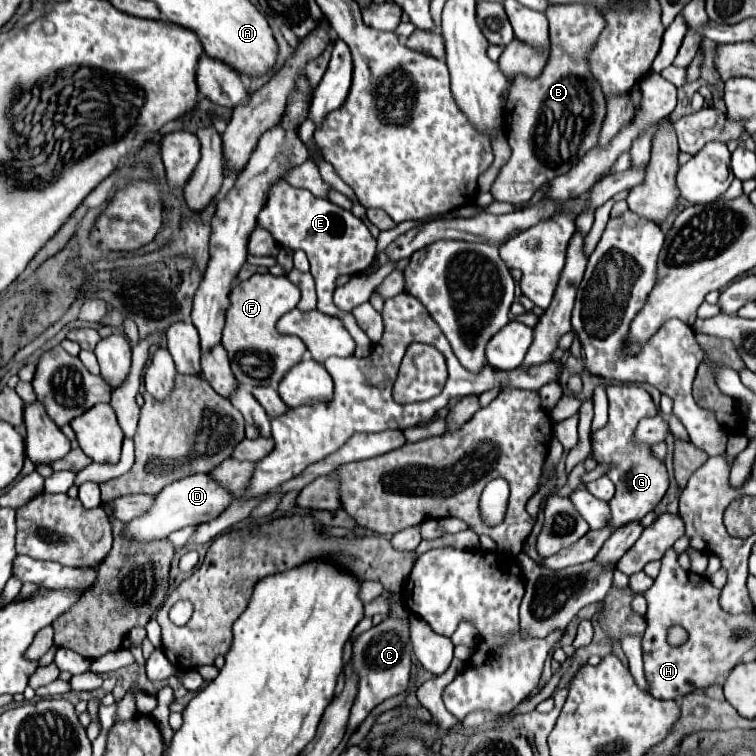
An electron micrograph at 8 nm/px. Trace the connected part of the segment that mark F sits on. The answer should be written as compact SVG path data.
M256 274L244 284L236 284L230 292L230 306L226 310L226 326L222 332L222 346L228 350L228 356L232 358L240 350L252 350L268 354L274 362L270 368L270 374L264 374L264 386L278 388L278 382L282 376L298 364L304 354L304 342L296 336L286 336L276 330L276 322L280 316L296 308L300 300L300 290L296 284L288 280L288 276L272 276L272 274Z

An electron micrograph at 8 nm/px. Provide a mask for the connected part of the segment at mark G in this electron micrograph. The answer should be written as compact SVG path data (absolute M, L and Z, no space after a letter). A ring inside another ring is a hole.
M608 386L608 424L592 434L592 454L598 462L610 462L612 468L608 478L616 486L614 498L608 502L610 520L608 526L612 530L622 528L634 520L644 518L654 506L662 500L668 490L668 472L666 466L650 454L650 448L632 448L632 432L638 422L646 416L656 416L658 410L650 398L650 394L640 386Z

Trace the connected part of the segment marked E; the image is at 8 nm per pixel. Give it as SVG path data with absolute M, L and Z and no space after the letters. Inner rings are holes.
M276 182L268 190L268 198L264 208L258 214L258 224L272 232L276 240L280 240L282 246L288 246L292 250L304 250L310 260L310 274L316 282L318 292L318 310L324 314L336 314L340 320L344 320L344 326L352 334L356 342L356 358L364 358L372 352L372 342L364 332L356 326L354 316L344 316L334 304L332 294L336 290L336 280L342 274L358 274L372 266L376 258L376 238L370 234L368 226L352 216L352 212L332 204L326 198L316 198L312 192L304 188L294 188L288 182Z

